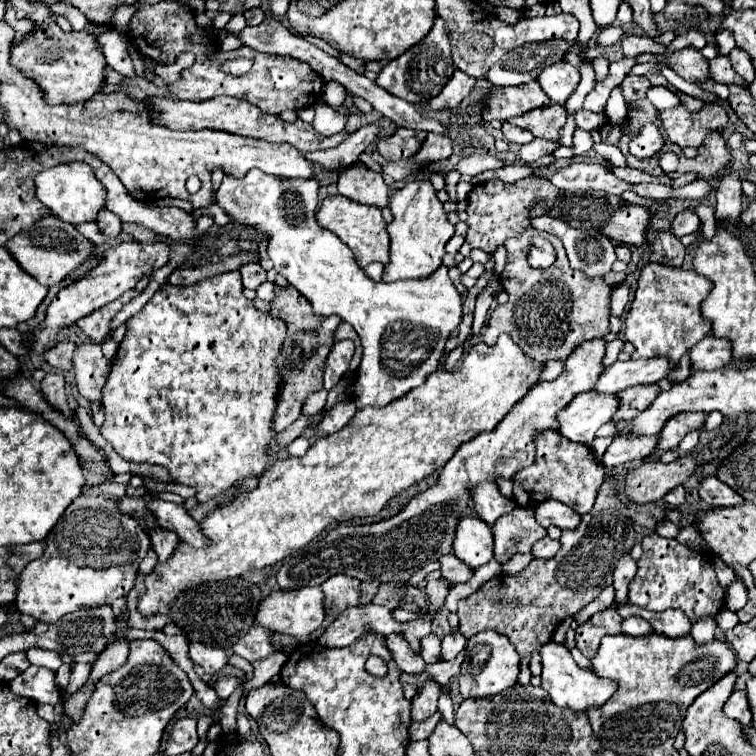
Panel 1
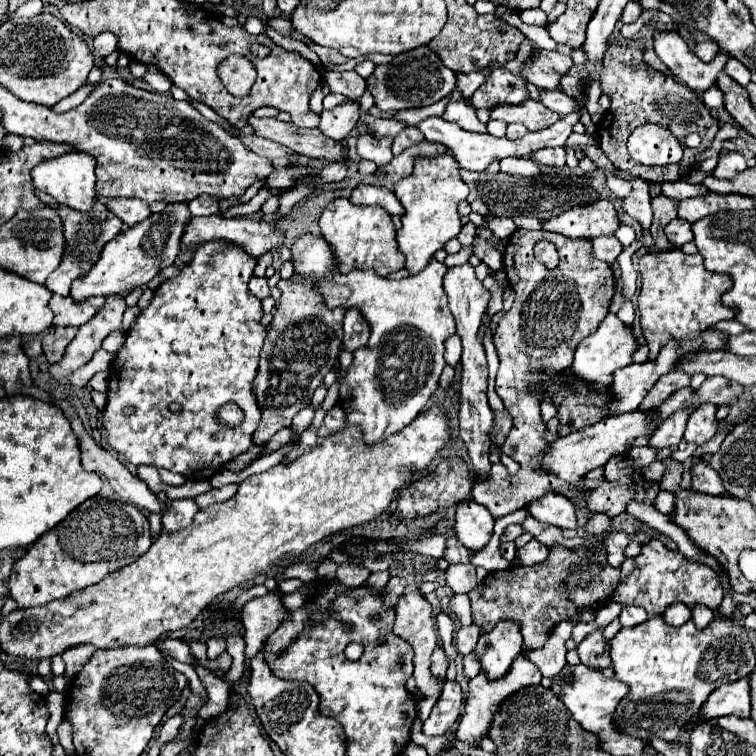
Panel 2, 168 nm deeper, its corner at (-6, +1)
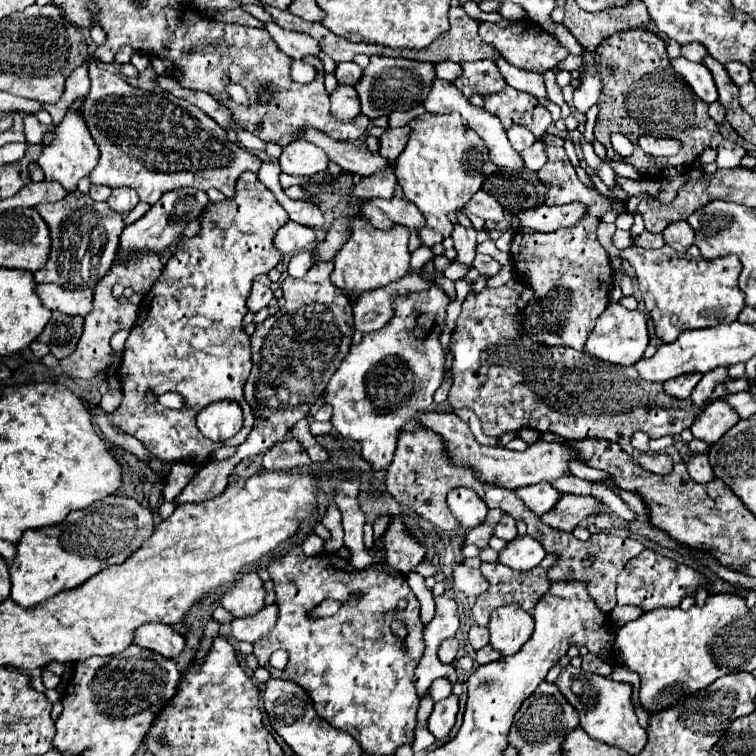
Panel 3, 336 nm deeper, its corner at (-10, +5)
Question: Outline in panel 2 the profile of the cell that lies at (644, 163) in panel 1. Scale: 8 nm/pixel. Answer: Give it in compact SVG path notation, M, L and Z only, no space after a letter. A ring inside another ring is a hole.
M617 38L617 40L609 42L609 48L607 48L607 54L603 60L603 70L599 74L599 82L601 82L603 94L609 96L611 106L605 112L605 118L597 126L597 140L601 142L601 150L605 152L609 162L613 166L617 166L619 170L625 170L625 172L639 176L639 178L653 182L653 184L675 182L675 180L683 178L693 168L695 154L709 148L709 144L713 142L713 138L719 130L719 124L711 116L707 106L703 106L703 102L697 98L695 92L683 88L671 76L665 76L663 72L657 72L649 64L645 64L641 58L643 50L645 50L645 42L641 38L639 40ZM643 124L659 124L663 128L669 128L675 134L675 138L679 138L679 140L683 140L691 132L697 132L701 136L701 146L695 150L687 150L679 164L641 166L635 160L631 160L631 156L627 154L625 142L627 142L629 134L637 126L643 126Z

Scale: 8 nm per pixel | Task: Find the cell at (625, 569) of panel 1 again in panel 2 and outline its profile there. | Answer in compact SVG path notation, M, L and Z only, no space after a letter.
M611 532L605 536L605 546L607 546L607 562L613 568L619 568L623 564L623 550L629 544L629 536L625 532Z

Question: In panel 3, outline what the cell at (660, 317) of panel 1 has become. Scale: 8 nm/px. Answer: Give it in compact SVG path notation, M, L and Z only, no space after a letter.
M663 246L659 250L645 250L645 248L627 248L621 252L625 260L629 260L635 268L639 290L643 294L645 310L653 320L655 334L661 338L661 342L673 342L683 330L693 328L709 328L717 326L721 322L735 322L737 314L745 308L745 294L739 290L739 274L741 274L741 262L735 256L725 256L717 260L695 260L695 258L683 258L679 252L671 250L669 246Z

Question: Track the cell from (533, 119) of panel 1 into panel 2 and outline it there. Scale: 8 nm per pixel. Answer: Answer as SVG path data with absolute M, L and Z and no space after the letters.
M523 100L519 104L499 104L491 108L493 120L505 120L505 122L521 122L527 126L527 130L543 130L551 124L555 124L561 116L553 110L545 108L541 102Z

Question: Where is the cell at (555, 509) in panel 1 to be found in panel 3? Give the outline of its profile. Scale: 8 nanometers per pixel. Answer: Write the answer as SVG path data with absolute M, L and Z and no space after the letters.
M539 482L535 486L521 486L517 490L517 496L527 504L527 508L543 516L555 508L555 502L559 502L563 492L553 488L549 482Z

